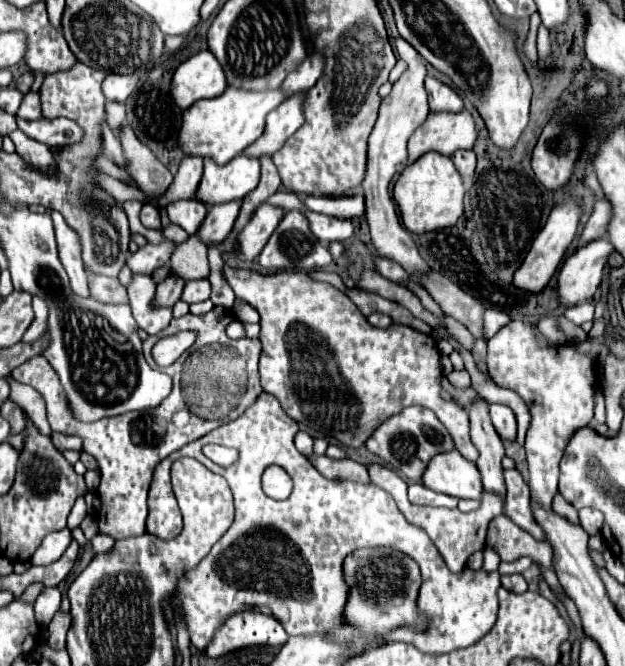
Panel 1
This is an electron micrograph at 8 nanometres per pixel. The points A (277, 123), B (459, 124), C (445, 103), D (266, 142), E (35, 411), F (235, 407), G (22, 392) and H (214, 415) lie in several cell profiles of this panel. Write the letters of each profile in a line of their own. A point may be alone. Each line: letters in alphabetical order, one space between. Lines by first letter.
A D
B
C
E G
F H

